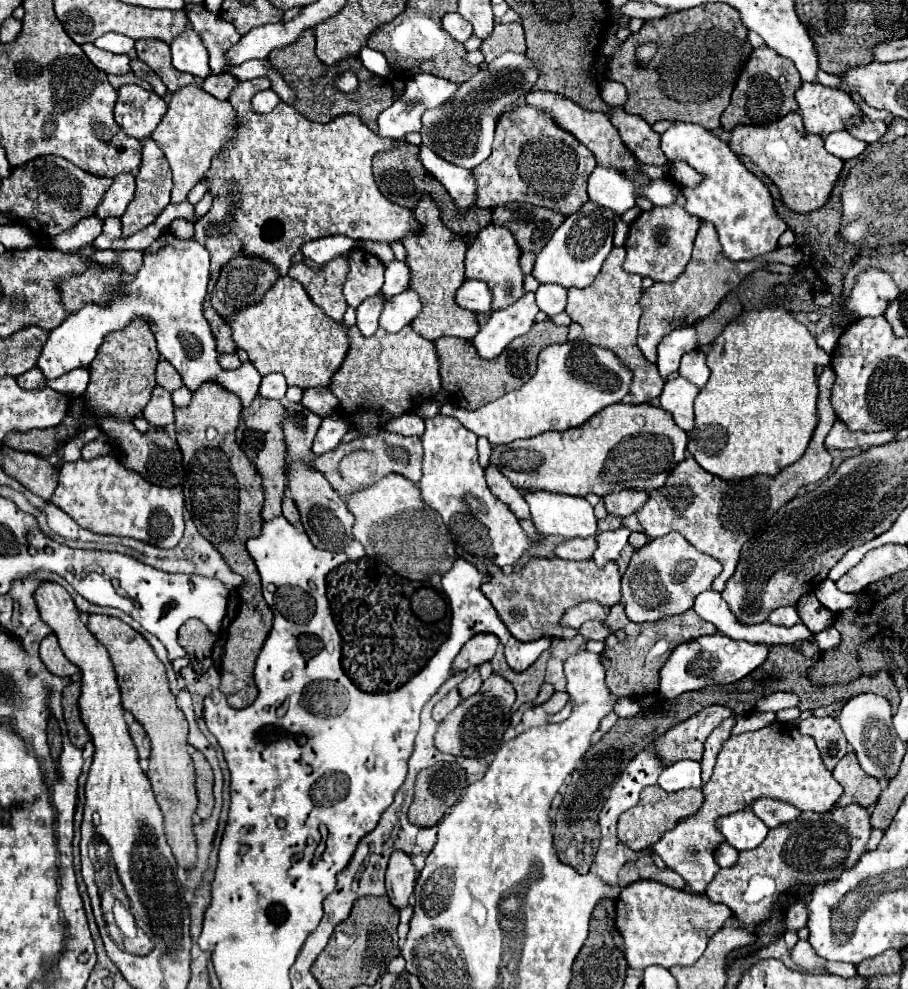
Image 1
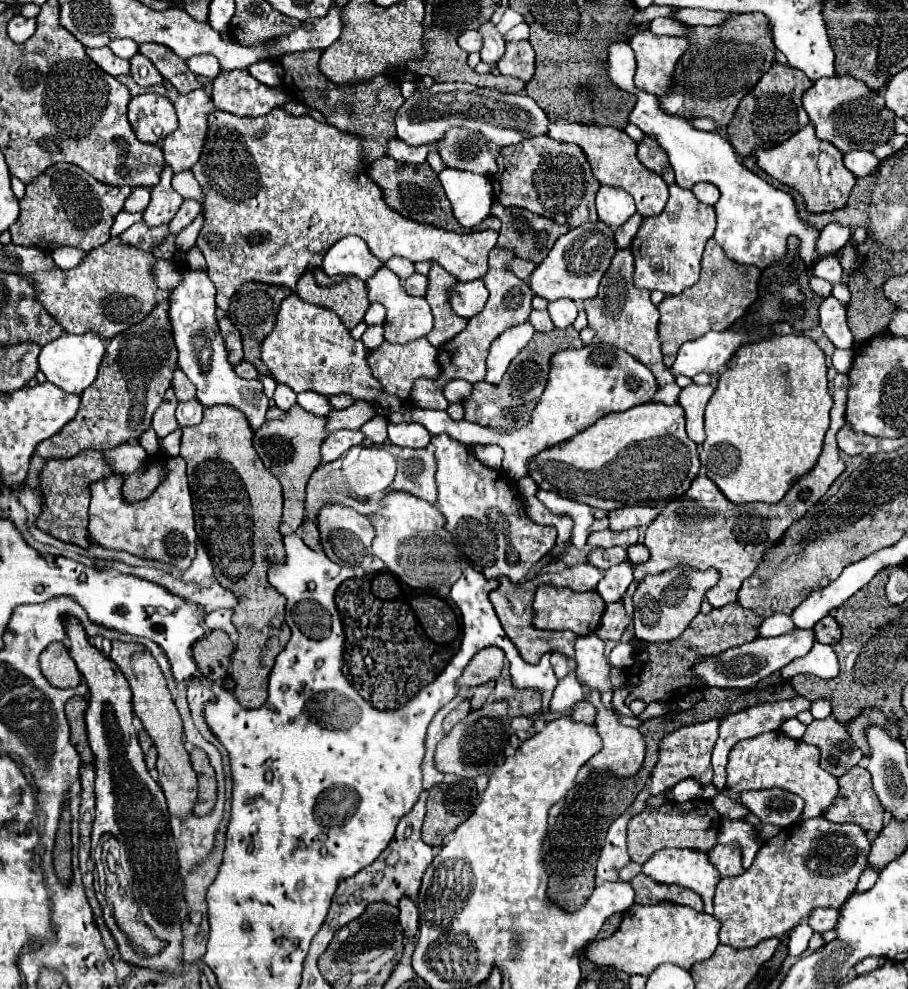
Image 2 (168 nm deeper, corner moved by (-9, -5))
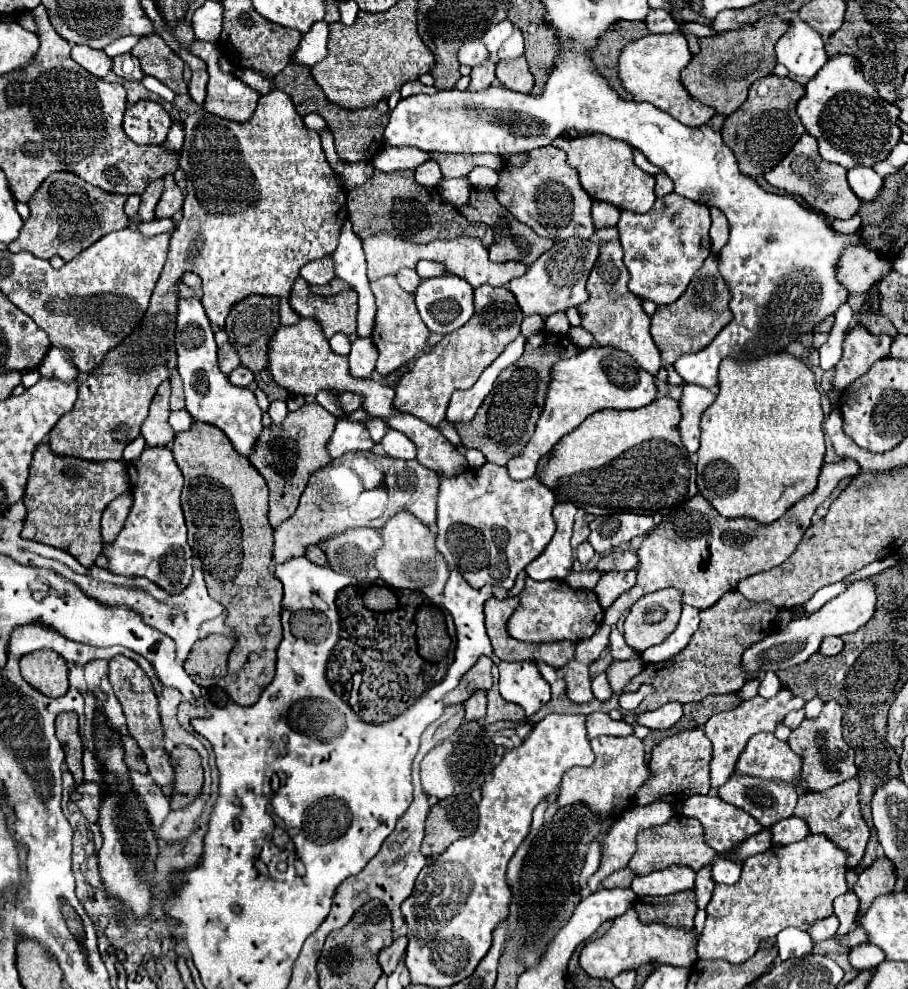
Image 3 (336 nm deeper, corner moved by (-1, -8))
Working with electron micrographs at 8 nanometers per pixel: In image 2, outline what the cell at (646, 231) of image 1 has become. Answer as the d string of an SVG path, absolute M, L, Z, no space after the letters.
M669 187L669 201L659 215L645 217L631 245L635 257L635 285L639 289L679 295L699 279L705 243L715 233L715 209L697 201L693 191Z

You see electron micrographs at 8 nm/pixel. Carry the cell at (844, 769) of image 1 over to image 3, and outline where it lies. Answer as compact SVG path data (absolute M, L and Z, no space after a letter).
M851 778L829 790L807 792L807 794L799 796L799 802L793 812L795 816L803 818L809 824L809 830L813 834L825 834L833 842L837 842L839 848L845 848L849 852L849 868L855 868L861 862L867 840L869 840L869 826L865 824L865 820L861 816L857 794L859 794L859 780Z

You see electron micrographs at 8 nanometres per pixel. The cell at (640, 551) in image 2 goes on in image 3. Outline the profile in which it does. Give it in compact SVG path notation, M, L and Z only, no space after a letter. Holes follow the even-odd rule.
M627 570L627 572L605 572L603 578L597 582L595 594L599 598L599 604L603 608L609 608L609 604L621 596L623 592L627 592L633 584L635 584L635 576L637 570ZM601 588L601 590L599 590Z

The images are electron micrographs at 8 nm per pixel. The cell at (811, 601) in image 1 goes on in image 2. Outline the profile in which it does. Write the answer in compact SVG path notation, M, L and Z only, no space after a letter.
M827 615L825 619L819 621L819 625L815 625L815 635L817 635L819 643L835 645L841 639L841 629L839 629L837 621L831 615Z

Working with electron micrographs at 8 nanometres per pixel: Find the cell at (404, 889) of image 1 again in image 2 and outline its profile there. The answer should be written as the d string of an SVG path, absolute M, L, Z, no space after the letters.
M403 897L403 899L401 899L401 905L399 905L399 911L401 911L399 923L401 923L401 927L403 927L403 933L405 933L409 939L413 939L415 933L417 933L417 917L419 917L417 907L415 907L415 903L413 903L411 899Z

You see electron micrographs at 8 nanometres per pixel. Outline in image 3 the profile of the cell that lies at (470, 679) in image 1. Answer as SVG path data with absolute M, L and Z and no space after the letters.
M485 690L475 692L469 700L465 700L465 720L481 720L485 716L487 696Z

